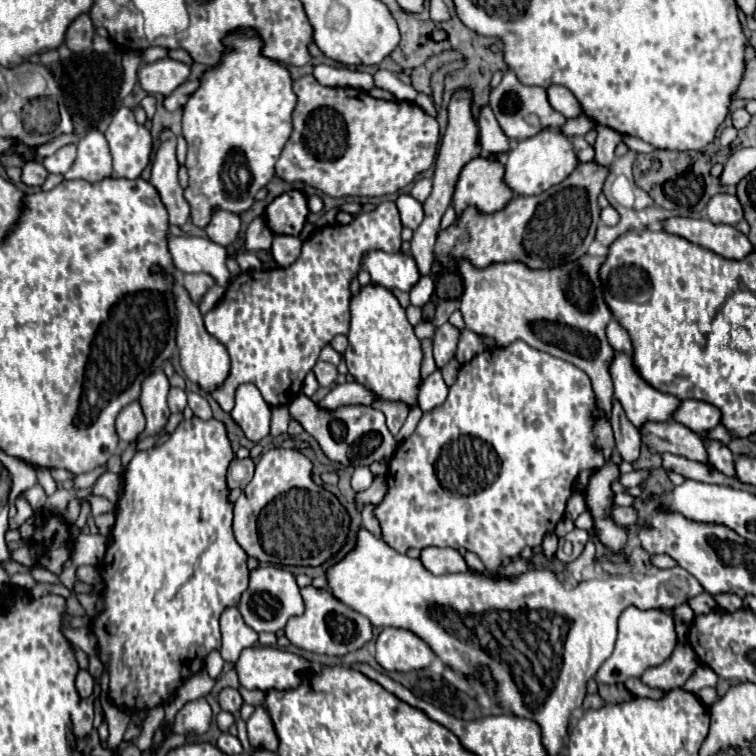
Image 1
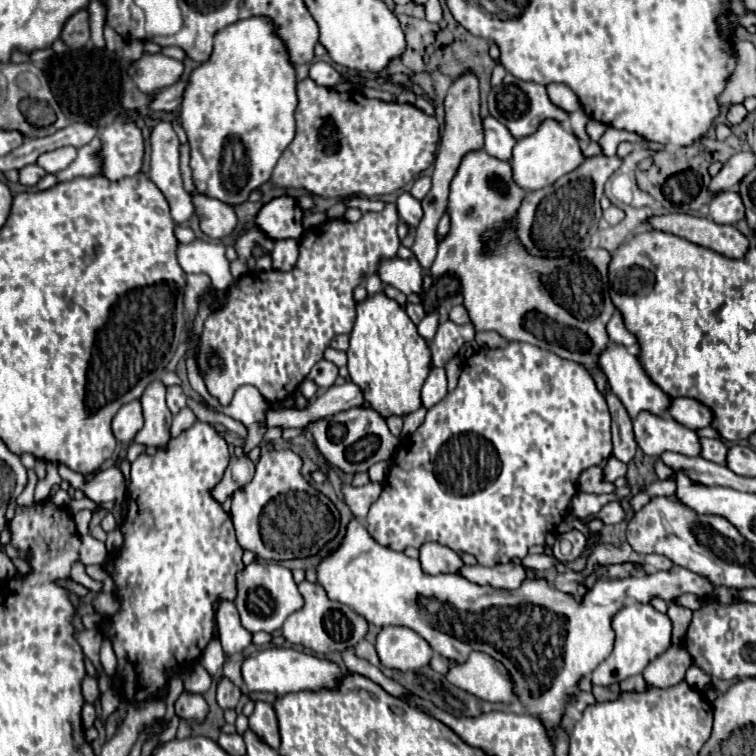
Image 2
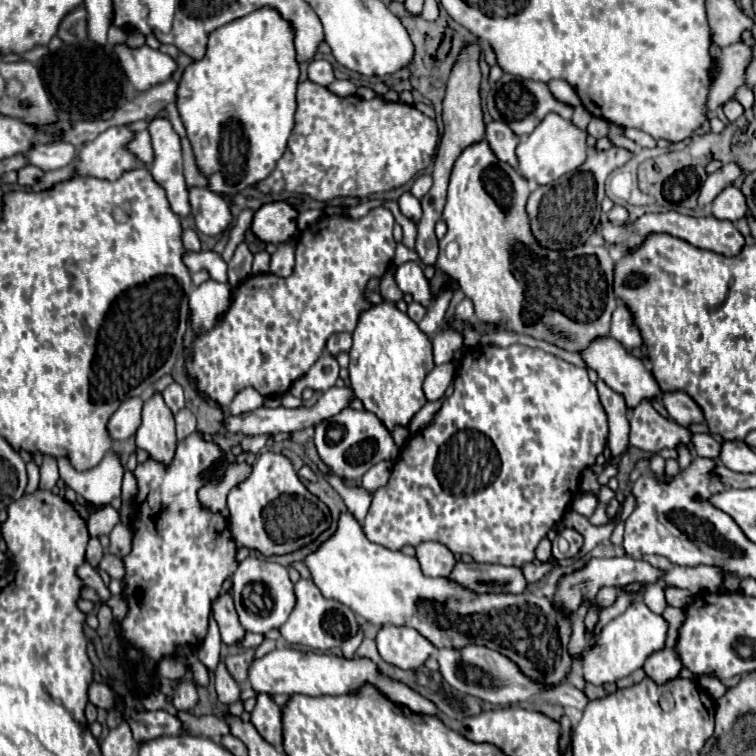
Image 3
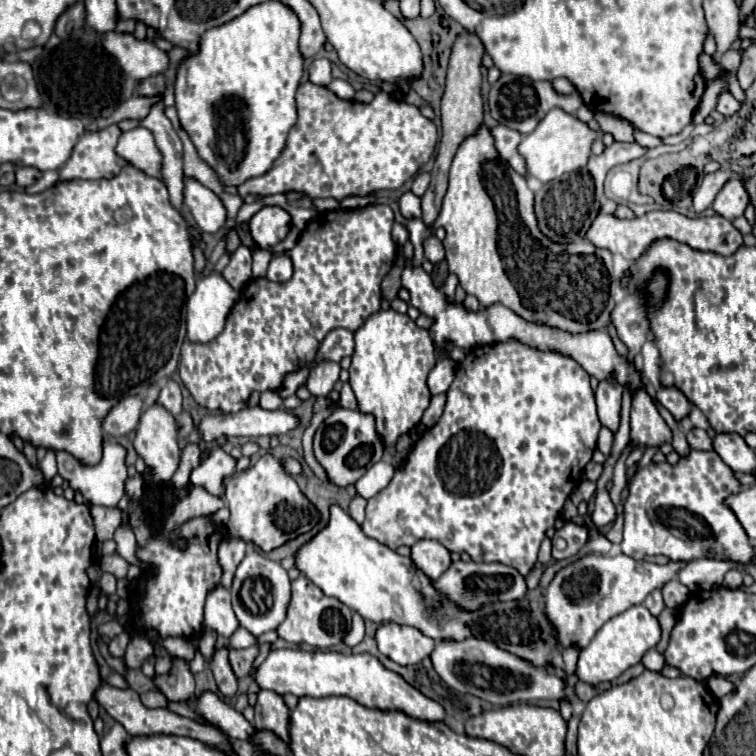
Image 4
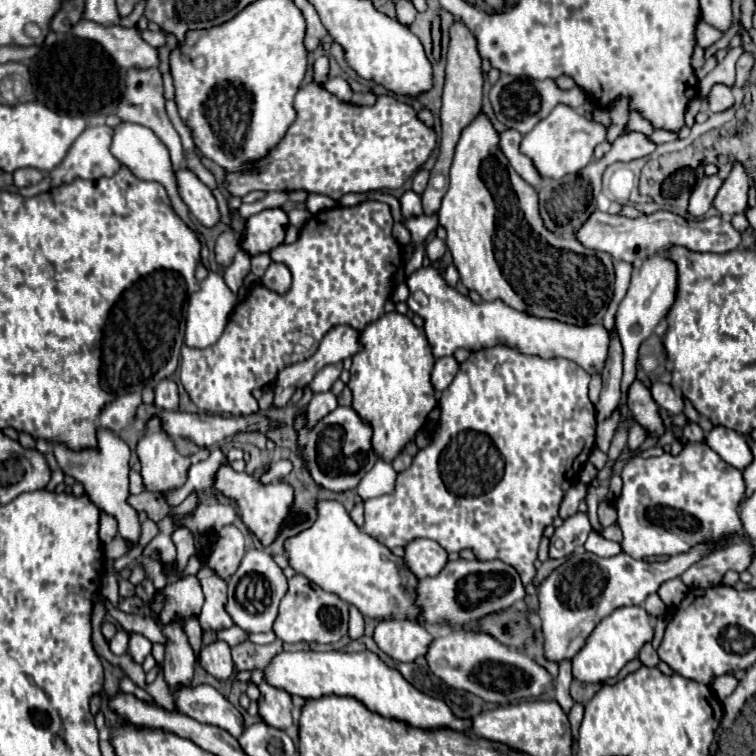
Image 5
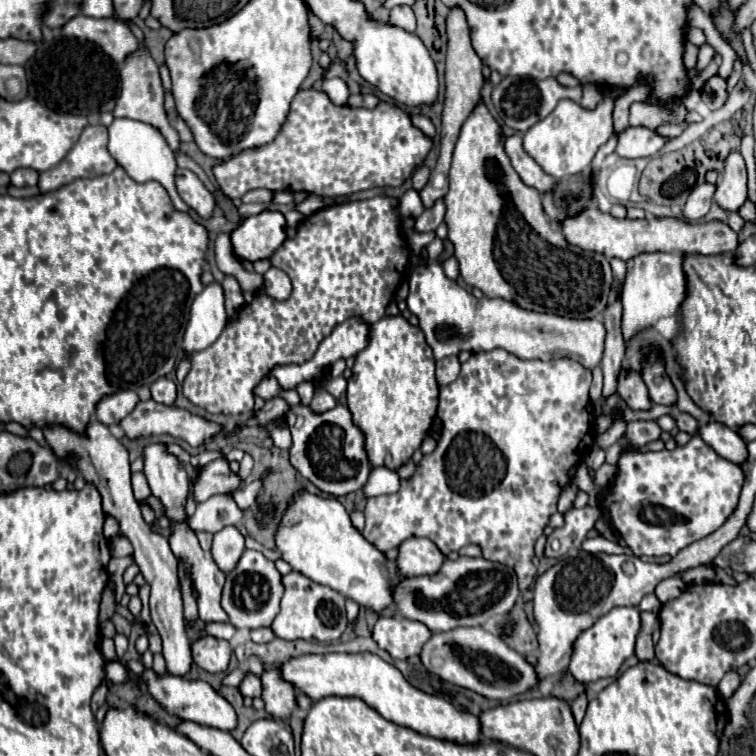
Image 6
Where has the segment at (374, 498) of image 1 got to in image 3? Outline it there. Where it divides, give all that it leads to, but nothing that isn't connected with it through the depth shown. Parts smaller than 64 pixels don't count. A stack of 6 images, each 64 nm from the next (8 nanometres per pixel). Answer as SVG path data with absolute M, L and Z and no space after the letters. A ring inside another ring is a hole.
M330 476L328 480L332 480L332 486L340 494L340 498L344 500L348 512L362 524L364 516L370 508L370 502L372 502L372 492L368 492L362 486L346 486L338 476Z

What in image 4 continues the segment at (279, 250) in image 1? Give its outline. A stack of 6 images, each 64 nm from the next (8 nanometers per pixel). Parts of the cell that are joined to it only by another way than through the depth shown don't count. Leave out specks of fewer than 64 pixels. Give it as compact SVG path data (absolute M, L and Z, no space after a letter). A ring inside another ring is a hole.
M282 252L280 256L274 256L270 266L268 266L268 274L266 274L268 280L274 280L274 282L286 282L292 278L292 262L290 258L286 256L286 252Z

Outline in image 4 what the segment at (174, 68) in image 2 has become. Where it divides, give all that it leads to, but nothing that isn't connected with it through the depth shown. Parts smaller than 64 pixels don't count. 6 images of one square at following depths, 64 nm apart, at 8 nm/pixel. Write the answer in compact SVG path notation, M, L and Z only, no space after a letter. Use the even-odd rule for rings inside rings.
M106 32L102 36L102 46L118 60L122 70L136 82L164 74L170 60L168 54L158 50L150 42L140 42L132 34Z

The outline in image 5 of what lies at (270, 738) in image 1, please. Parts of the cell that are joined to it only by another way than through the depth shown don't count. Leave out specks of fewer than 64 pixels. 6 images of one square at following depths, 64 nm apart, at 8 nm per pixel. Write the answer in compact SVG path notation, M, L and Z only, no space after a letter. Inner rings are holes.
M266 682L260 684L260 698L258 698L258 716L268 726L288 730L292 728L292 700L290 694L278 690Z

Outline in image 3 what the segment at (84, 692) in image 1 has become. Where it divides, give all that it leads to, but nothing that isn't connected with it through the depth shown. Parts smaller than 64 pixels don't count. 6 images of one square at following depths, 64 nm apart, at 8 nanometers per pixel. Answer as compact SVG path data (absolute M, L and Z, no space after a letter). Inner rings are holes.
M92 682L88 686L88 700L96 708L104 708L104 710L112 710L118 704L118 696L110 690L108 684L102 684L102 682Z

